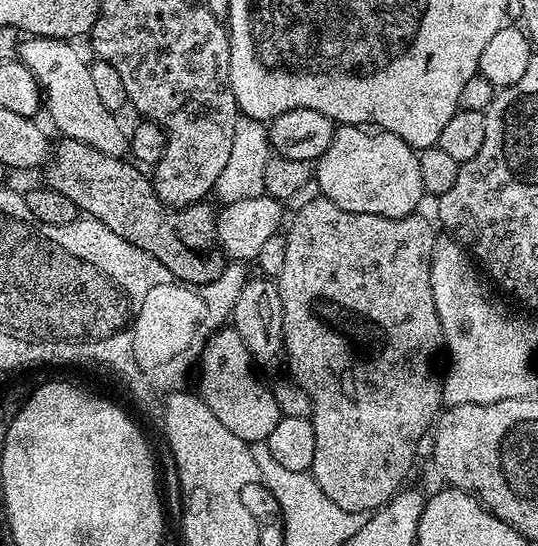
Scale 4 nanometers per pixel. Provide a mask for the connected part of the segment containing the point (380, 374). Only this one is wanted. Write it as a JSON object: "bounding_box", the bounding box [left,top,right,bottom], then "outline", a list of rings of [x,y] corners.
{"bounding_box":[276,195,443,515],"outline":[[[314,195],[314,198],[312,198],[312,199],[311,199],[311,201],[306,201],[306,202],[304,202],[304,203],[303,203],[303,205],[302,205],[302,206],[300,206],[300,207],[299,207],[299,209],[298,209],[298,210],[296,210],[296,211],[295,211],[295,213],[294,213],[294,218],[292,218],[292,219],[291,219],[291,221],[290,221],[290,218],[289,218],[289,221],[288,221],[288,228],[287,228],[287,229],[286,229],[286,230],[285,230],[285,233],[284,233],[284,236],[285,236],[285,238],[286,238],[286,254],[285,254],[285,258],[284,258],[284,267],[283,267],[283,269],[281,269],[281,271],[280,271],[280,275],[279,275],[279,276],[278,276],[278,278],[276,278],[276,284],[277,284],[277,287],[278,287],[278,290],[279,290],[279,291],[280,291],[280,303],[281,303],[281,304],[282,304],[282,347],[283,347],[283,350],[284,350],[284,361],[287,361],[287,363],[288,363],[288,364],[290,364],[290,373],[289,373],[289,376],[290,376],[290,377],[291,377],[291,378],[292,378],[292,379],[293,379],[293,380],[294,380],[294,382],[296,382],[296,383],[297,383],[297,384],[298,384],[298,385],[299,385],[299,386],[300,386],[300,387],[304,387],[304,391],[308,391],[308,395],[309,395],[309,396],[310,396],[310,398],[311,398],[311,399],[312,399],[312,407],[313,407],[313,408],[314,408],[314,416],[313,416],[313,418],[312,418],[312,420],[313,420],[313,423],[314,423],[314,430],[315,430],[315,431],[316,431],[316,455],[315,455],[315,457],[314,457],[314,458],[313,458],[313,459],[312,459],[312,467],[311,467],[311,468],[310,468],[310,471],[309,471],[309,474],[310,474],[310,476],[312,476],[312,477],[314,477],[314,478],[315,478],[315,479],[316,479],[316,483],[317,483],[317,484],[318,484],[318,486],[319,486],[319,487],[320,487],[320,491],[324,491],[324,495],[328,495],[328,499],[332,499],[332,503],[336,503],[336,507],[344,507],[344,511],[352,511],[352,512],[353,512],[353,513],[360,513],[360,514],[363,514],[363,515],[369,515],[369,514],[371,514],[371,513],[373,513],[373,512],[375,512],[375,511],[377,511],[377,510],[379,510],[379,509],[381,509],[381,508],[382,508],[382,506],[383,506],[383,505],[387,505],[387,503],[388,503],[388,502],[390,502],[390,501],[391,501],[391,499],[393,499],[393,497],[395,497],[395,496],[396,496],[396,495],[397,495],[397,494],[398,494],[398,492],[400,492],[400,490],[401,490],[401,489],[402,489],[402,488],[403,488],[403,485],[404,485],[404,482],[402,482],[402,480],[404,480],[404,479],[405,479],[405,477],[406,477],[406,476],[408,476],[408,475],[409,475],[409,473],[410,473],[410,468],[412,468],[412,467],[413,467],[413,465],[414,465],[414,456],[416,456],[416,455],[417,455],[417,453],[418,453],[418,444],[420,444],[420,443],[421,443],[421,441],[422,441],[422,436],[424,436],[424,435],[425,435],[425,433],[426,433],[426,436],[427,436],[427,434],[429,434],[429,433],[430,433],[430,432],[431,432],[431,429],[432,429],[432,426],[433,426],[433,425],[434,425],[434,424],[435,424],[435,421],[436,421],[436,418],[437,418],[437,417],[438,417],[438,416],[439,416],[439,413],[440,413],[440,410],[441,410],[441,409],[442,409],[442,408],[443,408],[443,404],[442,404],[442,382],[443,382],[443,378],[442,378],[442,377],[441,377],[441,376],[440,376],[440,369],[437,369],[437,367],[436,367],[436,366],[434,366],[434,356],[436,356],[436,355],[437,355],[437,353],[440,353],[440,350],[441,350],[441,349],[442,349],[442,348],[443,348],[443,344],[442,344],[442,328],[441,328],[441,327],[440,327],[440,315],[436,315],[436,299],[432,299],[432,271],[431,271],[431,270],[430,270],[430,268],[431,268],[431,267],[432,267],[432,255],[433,255],[433,254],[434,254],[434,246],[435,246],[435,244],[436,244],[436,236],[435,236],[435,237],[434,237],[434,229],[435,229],[435,226],[434,226],[434,225],[433,225],[433,224],[432,224],[432,221],[431,221],[431,225],[432,225],[432,226],[430,226],[430,221],[429,221],[429,219],[428,219],[428,218],[426,218],[426,217],[422,217],[422,216],[423,216],[423,214],[422,214],[422,213],[421,213],[421,212],[417,212],[417,213],[409,213],[409,214],[408,214],[408,216],[407,216],[407,217],[401,217],[401,218],[400,218],[400,219],[388,219],[388,218],[387,218],[387,217],[385,217],[385,216],[384,216],[384,215],[364,215],[364,214],[363,214],[363,213],[353,213],[353,212],[352,212],[352,211],[344,211],[344,210],[343,210],[343,209],[341,209],[341,208],[340,208],[340,207],[336,207],[336,203],[332,203],[332,202],[331,202],[331,201],[329,201],[329,200],[328,200],[328,199],[327,199],[327,198],[326,198],[326,197],[324,197],[324,196],[321,196],[321,195]]]}

